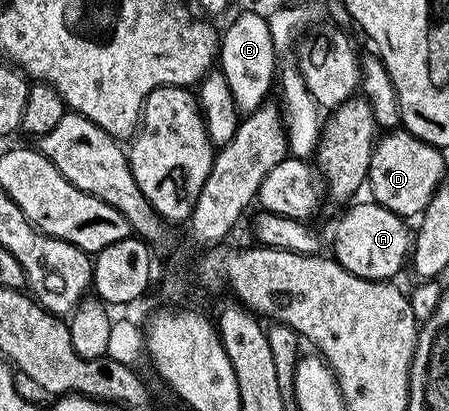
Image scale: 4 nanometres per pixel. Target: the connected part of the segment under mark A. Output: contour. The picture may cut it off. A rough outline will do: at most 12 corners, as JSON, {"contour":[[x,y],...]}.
{"contour":[[371,199],[341,215],[331,252],[362,279],[410,261],[409,222]]}

